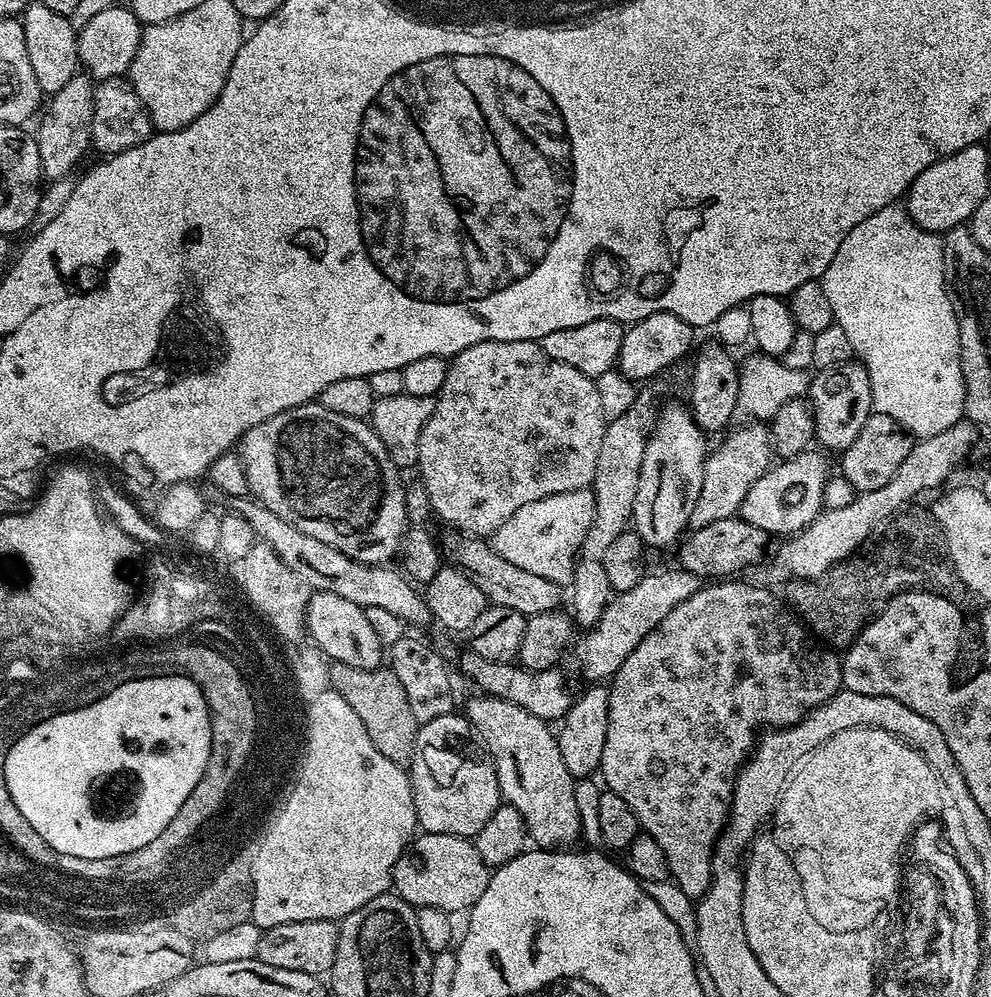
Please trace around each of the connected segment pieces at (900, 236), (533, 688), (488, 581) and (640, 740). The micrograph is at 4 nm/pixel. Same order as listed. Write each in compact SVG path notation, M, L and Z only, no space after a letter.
M899 203L882 206L870 218L862 218L846 238L842 238L842 246L838 246L838 254L834 254L834 262L826 266L826 274L820 277L819 284L826 290L826 298L830 302L830 310L835 324L842 326L846 338L850 342L855 359L863 364L866 374L870 374L870 394L872 395L872 411L886 414L894 418L913 437L925 440L934 434L940 434L956 425L964 416L965 378L961 368L961 346L958 334L958 322L955 301L949 298L948 288L945 286L945 262L943 239L934 232L922 230L908 217L907 207Z
M464 650L460 656L460 668L480 687L477 689L481 693L514 702L514 706L522 706L522 710L545 722L563 720L574 699L573 693L568 693L568 688L564 685L564 676L559 667L532 672L516 662L490 662L471 650Z
M455 530L445 533L438 540L443 559L451 567L462 570L462 574L466 574L466 578L470 578L470 582L482 590L489 605L497 604L506 606L506 610L518 610L518 614L525 618L555 612L561 607L561 585L550 582L550 578L542 578L539 574L530 574L530 570L522 570L519 566L514 566L514 562L506 562L506 558L502 558L502 554L498 554L487 539Z
M712 582L709 586L701 586L686 602L682 602L638 646L626 662L616 672L610 681L608 688L608 721L606 722L606 746L602 746L602 762L599 775L604 775L607 791L618 794L626 806L634 810L638 818L643 835L654 838L666 854L668 863L668 875L680 887L684 896L689 896L692 902L706 894L706 890L712 881L712 851L716 848L716 839L723 832L728 822L728 814L732 811L732 791L736 785L736 776L744 767L749 756L752 755L758 733L761 730L773 728L789 728L797 724L806 713L814 711L822 706L837 692L841 691L840 679L841 657L831 647L825 646L815 636L809 633L808 628L789 609L779 595L776 596L771 587L761 586L755 582L749 584L732 584L736 582Z

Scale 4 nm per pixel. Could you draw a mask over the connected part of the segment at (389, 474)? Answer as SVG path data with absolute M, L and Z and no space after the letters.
M319 402L303 404L297 408L286 410L282 414L274 414L274 418L266 418L265 422L246 430L246 434L238 441L238 455L246 470L249 493L261 504L274 510L274 514L278 514L278 518L286 518L286 522L290 522L290 526L302 530L302 534L310 534L310 538L318 538L318 542L326 542L330 546L334 546L334 550L338 550L363 564L388 566L397 559L400 544L404 541L404 532L410 523L410 517L408 517L410 500L406 495L406 488L404 492L403 482L400 481L401 469L396 467L396 463L390 458L386 446L382 446L382 438L378 438L378 434L367 419L359 420L358 418L346 418L346 414L334 414L334 410L326 410Z

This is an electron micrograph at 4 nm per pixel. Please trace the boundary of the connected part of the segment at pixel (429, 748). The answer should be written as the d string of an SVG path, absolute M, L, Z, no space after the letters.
M464 714L434 718L434 722L417 727L410 779L416 823L421 833L475 838L502 803L492 758Z

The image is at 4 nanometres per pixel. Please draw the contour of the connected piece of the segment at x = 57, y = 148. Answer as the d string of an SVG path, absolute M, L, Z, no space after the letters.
M78 74L62 86L62 90L51 93L52 100L43 109L39 117L40 125L34 128L38 158L40 159L40 175L45 181L62 179L69 175L71 168L90 152L92 142L92 115L94 114L94 81L87 74Z

